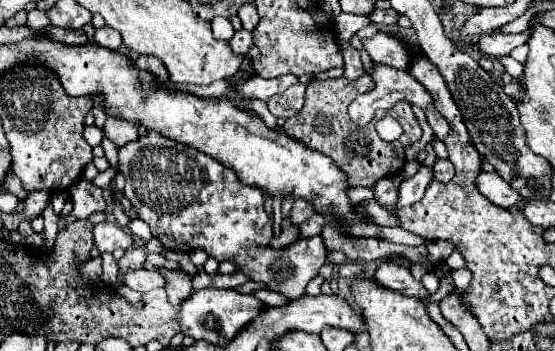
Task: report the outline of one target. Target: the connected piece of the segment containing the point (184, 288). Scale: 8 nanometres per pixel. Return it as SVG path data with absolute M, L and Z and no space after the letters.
M163 271L163 275L167 277L165 291L169 295L169 303L179 307L185 299L189 299L189 295L193 295L191 277L187 273L167 273L167 271Z

